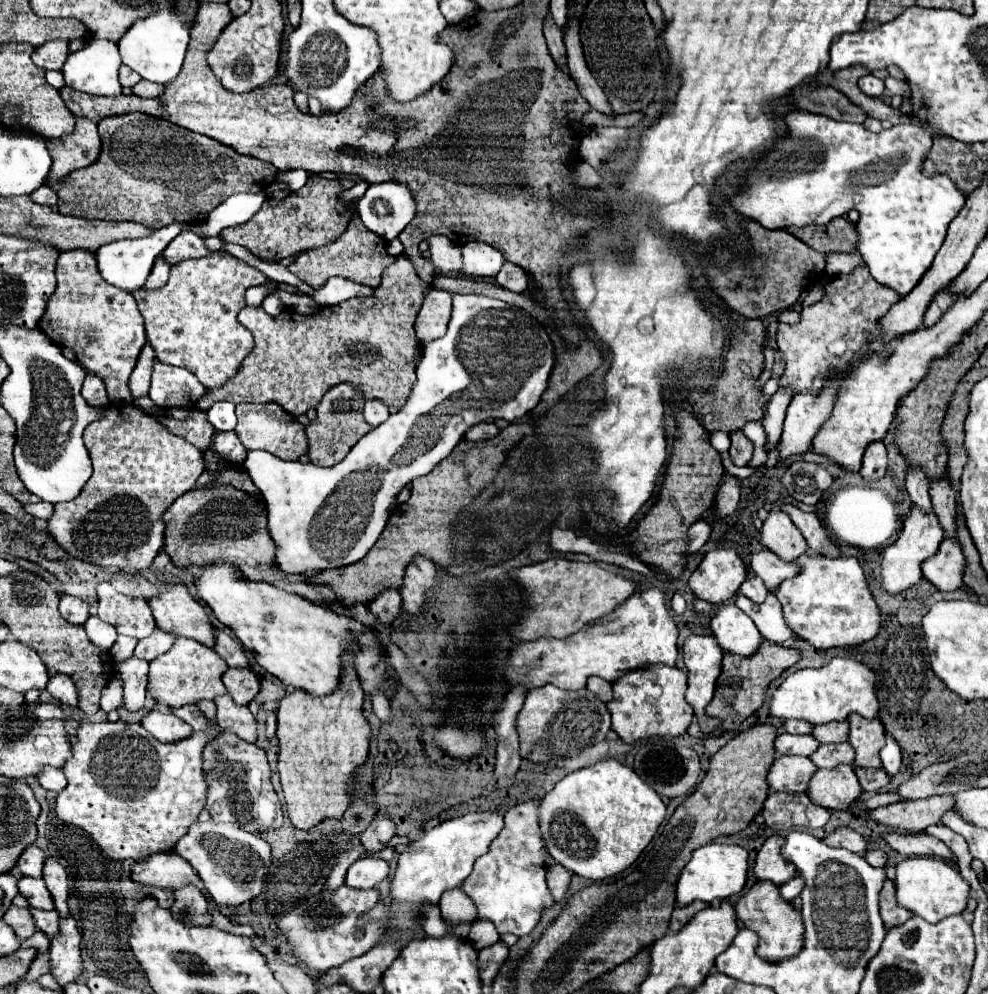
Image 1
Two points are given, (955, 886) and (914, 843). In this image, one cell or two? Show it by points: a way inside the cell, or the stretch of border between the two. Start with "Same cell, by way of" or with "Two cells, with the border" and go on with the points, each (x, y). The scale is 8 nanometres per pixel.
Two cells, with the border (902, 857), (929, 856), (943, 858), (944, 860), (955, 863)

